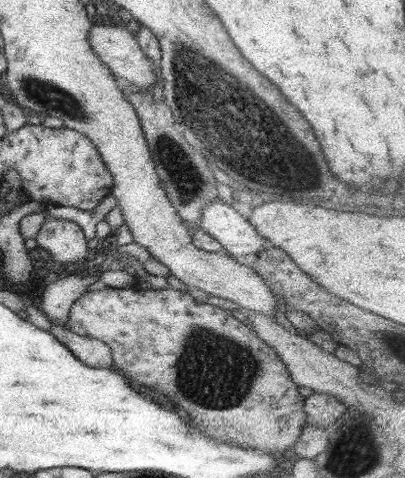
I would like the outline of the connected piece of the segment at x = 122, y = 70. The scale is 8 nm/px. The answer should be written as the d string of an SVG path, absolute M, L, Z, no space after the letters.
M91 25L86 39L93 54L107 67L107 70L109 70L114 78L123 78L129 86L143 87L144 89L151 90L152 84L155 82L152 71L154 66L148 58L145 58L134 33L126 31L123 25L115 25L113 27Z

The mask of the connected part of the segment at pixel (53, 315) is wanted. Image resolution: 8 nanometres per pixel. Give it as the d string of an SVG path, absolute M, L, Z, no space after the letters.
M62 274L61 280L57 278L45 285L43 292L41 292L38 310L41 310L53 325L65 326L71 305L79 296L86 293L85 288L93 282L95 282L93 276L63 278Z

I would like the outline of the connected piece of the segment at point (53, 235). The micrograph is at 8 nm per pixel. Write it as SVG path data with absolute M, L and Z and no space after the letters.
M66 219L45 221L35 239L36 245L46 250L53 261L65 265L77 260L83 261L88 254L81 229L76 223Z

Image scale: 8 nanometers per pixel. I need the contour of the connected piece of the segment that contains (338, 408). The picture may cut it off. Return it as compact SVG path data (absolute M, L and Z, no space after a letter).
M313 393L304 399L302 411L306 414L307 425L330 430L336 419L349 410L329 394Z

